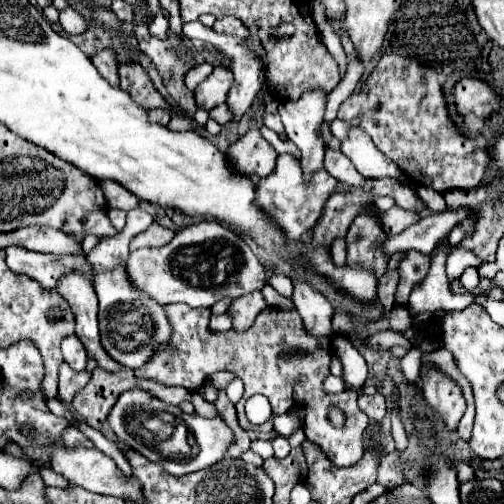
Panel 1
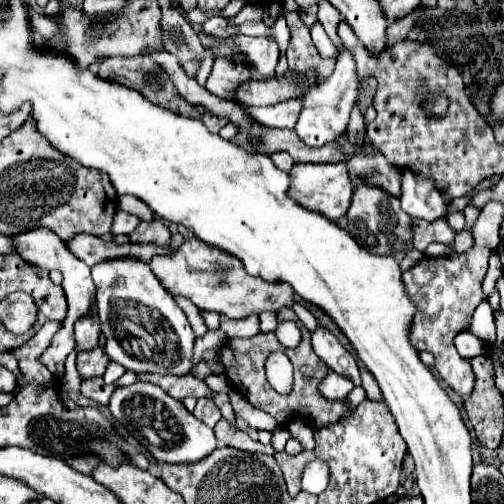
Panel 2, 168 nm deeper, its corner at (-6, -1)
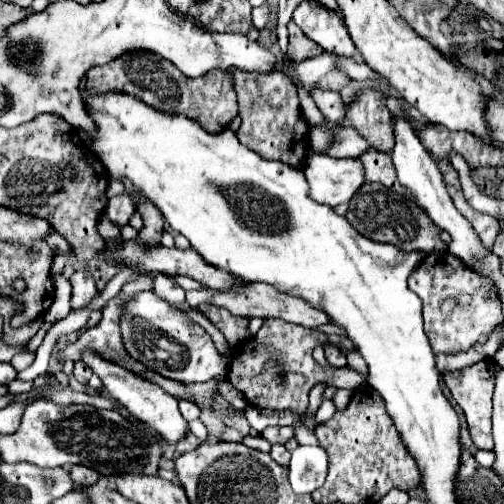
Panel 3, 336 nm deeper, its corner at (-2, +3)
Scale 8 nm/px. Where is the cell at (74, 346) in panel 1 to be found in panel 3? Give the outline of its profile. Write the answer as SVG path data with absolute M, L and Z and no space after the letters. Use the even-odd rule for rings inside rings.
M75 271L71 275L71 285L73 285L73 297L71 297L71 307L73 309L85 309L89 305L89 301L97 295L97 287L95 281L89 273L83 271Z

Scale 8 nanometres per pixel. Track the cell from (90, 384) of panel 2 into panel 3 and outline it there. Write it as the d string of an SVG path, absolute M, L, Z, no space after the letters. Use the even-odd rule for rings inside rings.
M77 361L75 363L75 371L73 371L73 377L79 381L79 383L87 383L89 379L91 379L91 375L93 375L93 371L83 363L83 361Z

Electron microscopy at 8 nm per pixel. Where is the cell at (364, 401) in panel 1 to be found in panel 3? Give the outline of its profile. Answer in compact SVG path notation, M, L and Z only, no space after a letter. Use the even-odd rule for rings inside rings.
M355 349L347 353L347 367L351 367L353 371L357 371L357 373L361 373L361 375L367 375L367 365L365 365L365 361L359 357L359 353L355 353Z

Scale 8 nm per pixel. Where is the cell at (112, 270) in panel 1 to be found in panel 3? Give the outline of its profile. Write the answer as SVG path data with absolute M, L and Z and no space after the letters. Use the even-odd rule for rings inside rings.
M139 291L135 297L127 299L123 303L119 327L121 327L125 351L135 361L143 363L147 369L153 369L163 377L175 381L209 381L217 375L227 373L229 355L217 353L207 331L197 323L193 323L185 315L185 311L171 307L155 291ZM165 341L171 341L167 345L167 351L163 349Z

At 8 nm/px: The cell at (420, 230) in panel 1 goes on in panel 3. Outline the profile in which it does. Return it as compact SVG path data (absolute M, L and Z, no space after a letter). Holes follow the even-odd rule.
M447 184L447 191L453 201L455 201L455 207L459 209L459 213L461 213L467 221L471 221L473 229L481 233L483 243L491 249L495 237L501 233L501 225L499 225L497 217L491 217L491 215L485 215L485 213L473 211L473 209L469 207L469 203L465 201L461 189L457 189L455 186Z

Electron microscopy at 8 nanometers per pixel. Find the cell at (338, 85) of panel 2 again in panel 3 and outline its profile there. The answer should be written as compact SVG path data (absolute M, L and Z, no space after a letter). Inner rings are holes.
M301 1L301 5L293 11L293 21L323 49L331 49L335 55L341 57L355 57L357 49L337 13L317 9L307 1Z

